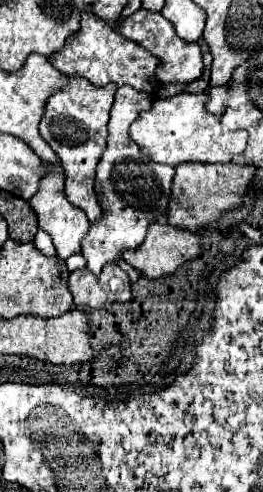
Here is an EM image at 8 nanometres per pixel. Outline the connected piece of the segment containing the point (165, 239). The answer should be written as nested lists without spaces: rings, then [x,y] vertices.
[[[155,222],[153,226],[149,226],[145,242],[135,252],[125,252],[123,260],[133,268],[137,268],[147,278],[161,278],[161,276],[173,274],[183,262],[197,258],[201,252],[203,252],[203,244],[195,232]]]

